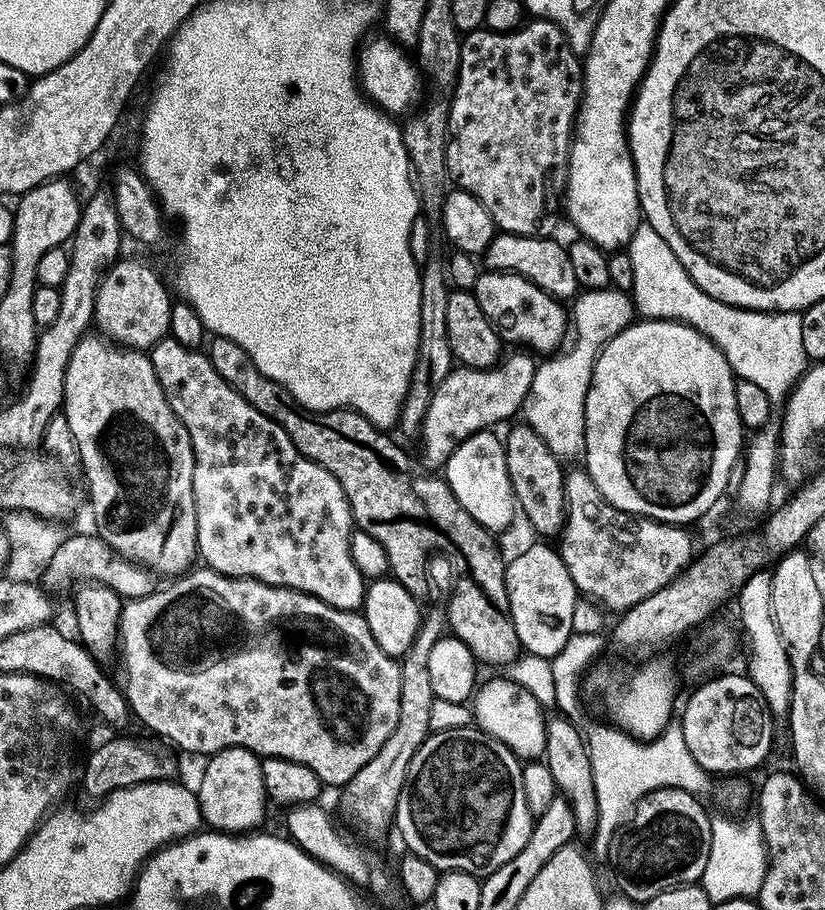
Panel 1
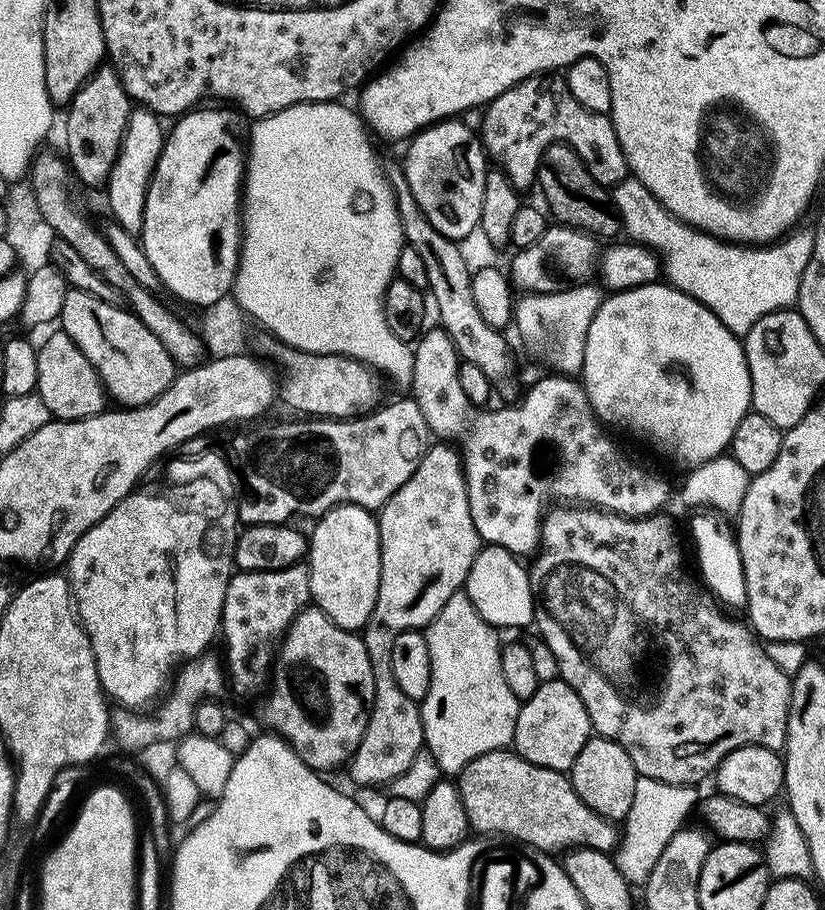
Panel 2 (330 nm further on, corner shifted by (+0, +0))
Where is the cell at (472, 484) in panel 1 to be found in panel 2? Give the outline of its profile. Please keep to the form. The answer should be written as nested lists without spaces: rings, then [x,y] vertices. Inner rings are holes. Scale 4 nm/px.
[[[487,545],[481,549],[465,584],[465,594],[477,608],[485,608],[486,618],[492,624],[498,622],[532,622],[538,612],[538,597],[532,584],[529,569],[521,565],[521,559],[502,547]]]

